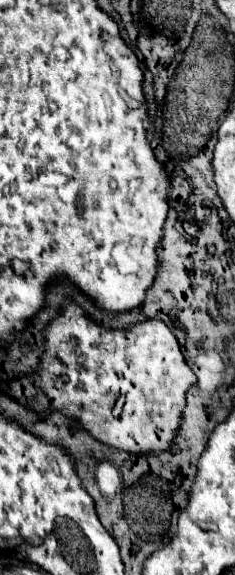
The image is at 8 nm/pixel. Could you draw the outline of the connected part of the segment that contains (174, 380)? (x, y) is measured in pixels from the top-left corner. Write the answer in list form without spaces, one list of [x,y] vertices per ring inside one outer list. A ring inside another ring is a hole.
[[[67,300],[65,312],[61,312],[59,318],[53,320],[53,324],[45,330],[45,338],[47,346],[43,364],[39,374],[33,374],[33,382],[47,394],[53,410],[81,422],[81,426],[85,426],[85,430],[93,434],[97,442],[109,448],[117,448],[129,454],[153,454],[165,452],[169,446],[173,446],[173,438],[181,426],[185,392],[197,382],[197,378],[185,364],[173,332],[161,320],[145,320],[131,326],[129,330],[105,332],[105,328],[91,322],[75,302]],[[121,392],[127,392],[127,402],[123,414],[119,418],[113,418],[111,410]]]

